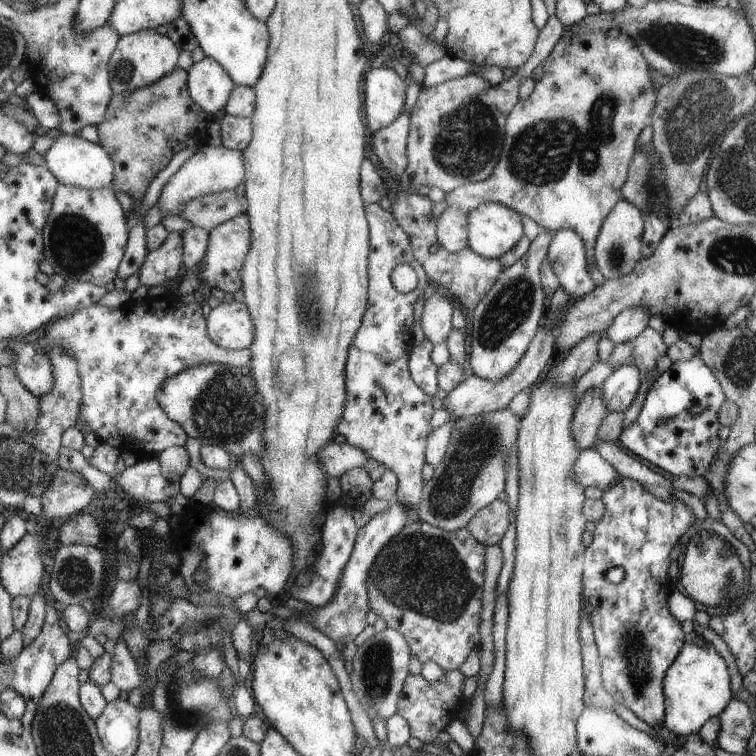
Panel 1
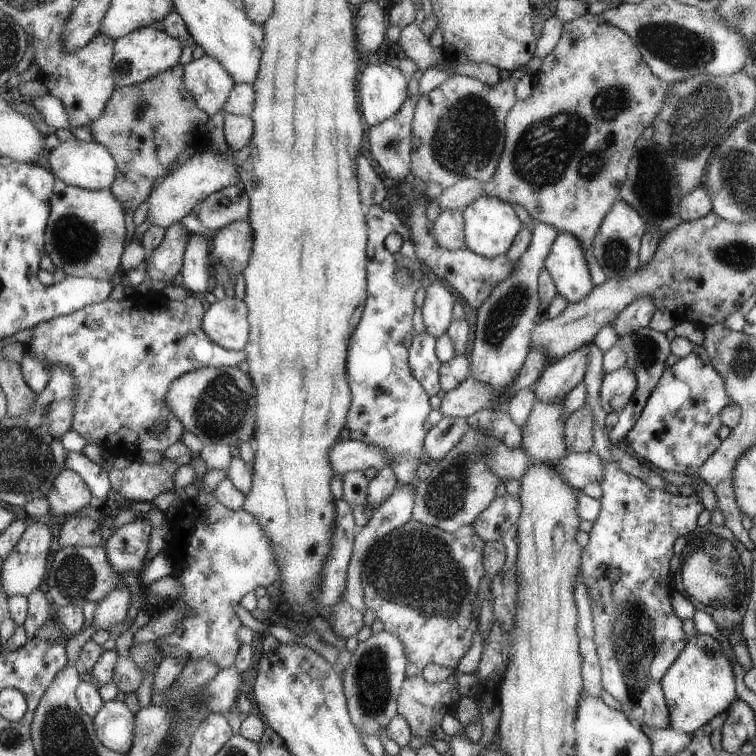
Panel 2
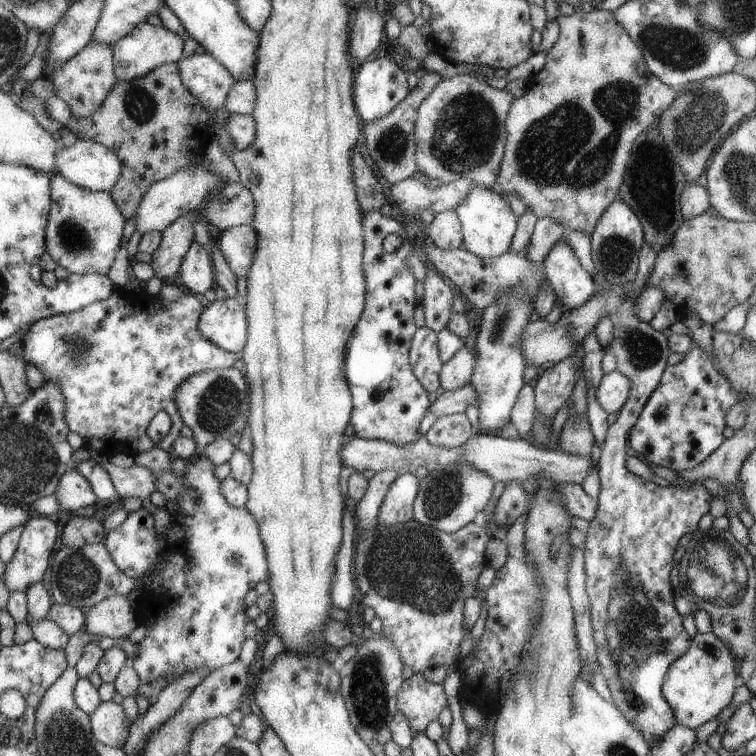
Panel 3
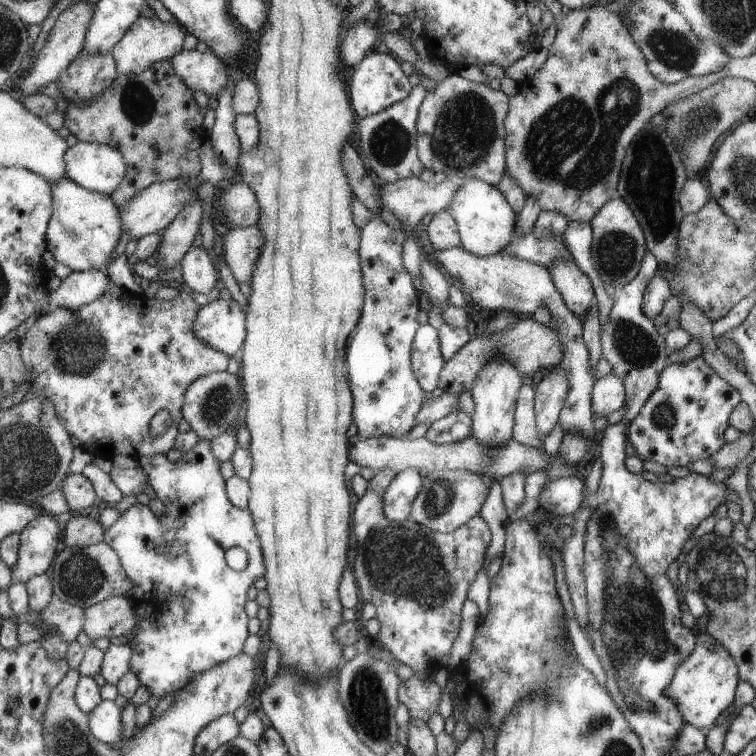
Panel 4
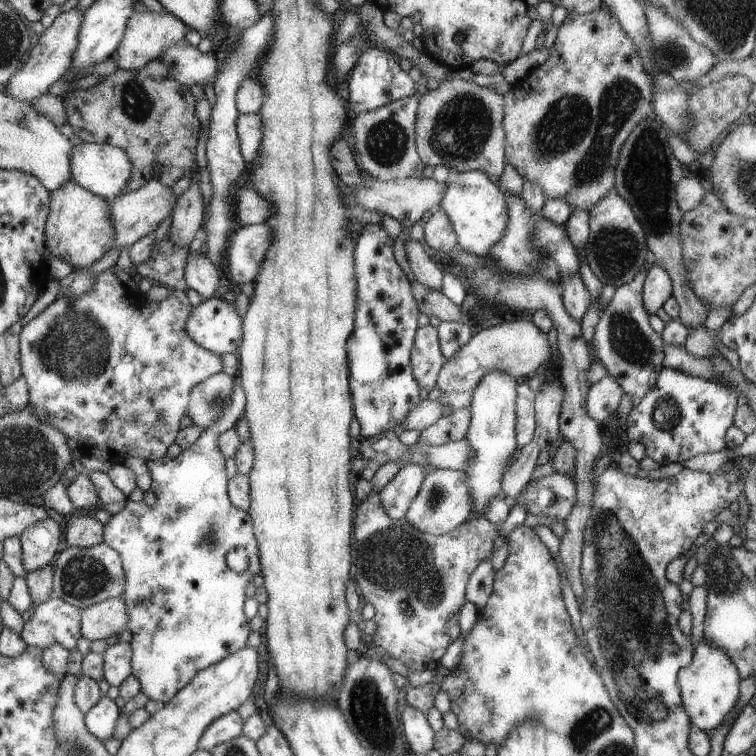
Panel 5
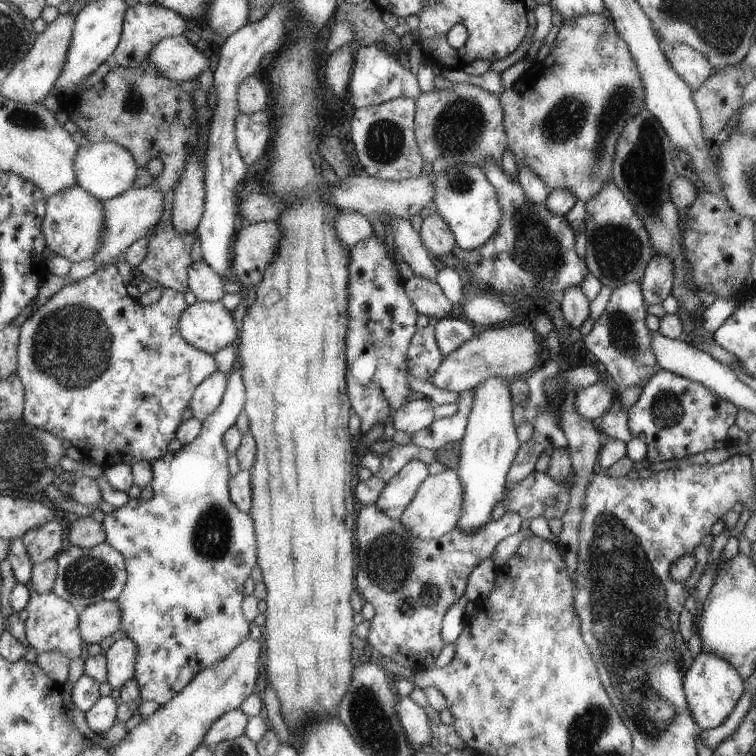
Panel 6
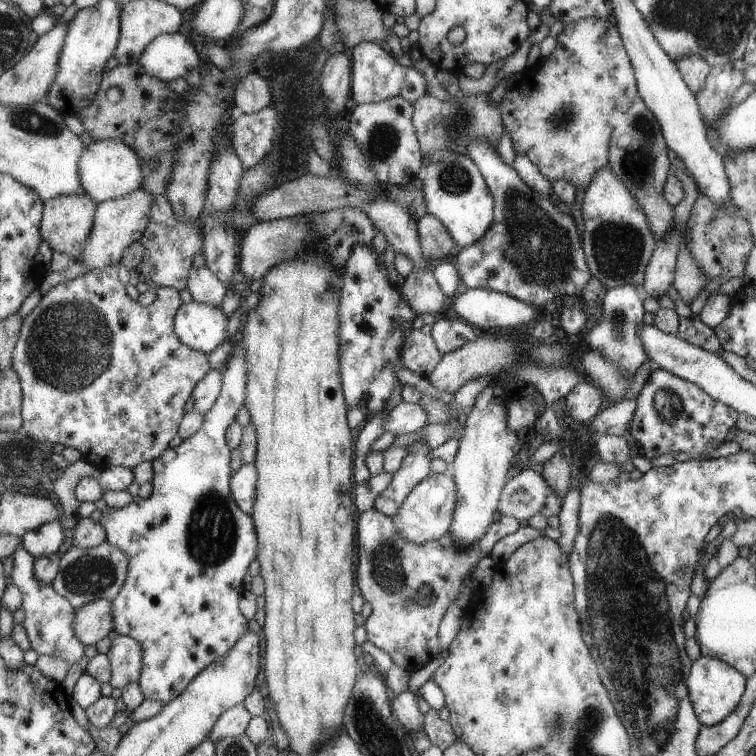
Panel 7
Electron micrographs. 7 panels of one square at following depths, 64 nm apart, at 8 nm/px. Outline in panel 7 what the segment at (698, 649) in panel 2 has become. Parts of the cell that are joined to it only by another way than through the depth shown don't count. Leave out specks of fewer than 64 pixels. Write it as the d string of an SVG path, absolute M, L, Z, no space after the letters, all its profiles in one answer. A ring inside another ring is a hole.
M699 655L691 663L691 672L686 678L686 692L701 725L706 727L721 722L737 706L746 685L746 677L717 657Z

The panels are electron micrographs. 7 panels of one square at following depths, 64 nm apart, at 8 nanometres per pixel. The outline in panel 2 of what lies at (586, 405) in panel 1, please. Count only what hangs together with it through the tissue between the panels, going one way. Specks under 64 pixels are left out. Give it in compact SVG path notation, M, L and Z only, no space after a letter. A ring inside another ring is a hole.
M583 404L575 412L569 414L563 424L563 444L571 453L592 451L593 416L589 406Z

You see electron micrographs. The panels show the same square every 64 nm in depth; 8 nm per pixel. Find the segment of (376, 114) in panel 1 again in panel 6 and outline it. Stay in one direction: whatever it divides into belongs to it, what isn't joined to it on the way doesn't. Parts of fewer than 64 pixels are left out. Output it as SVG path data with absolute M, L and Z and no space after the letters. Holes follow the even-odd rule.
M375 45L358 46L353 48L353 53L354 64L346 95L353 108L375 106L397 97L417 98L420 91L415 75L409 69L403 70L391 54L387 54L386 51L381 52L381 48Z

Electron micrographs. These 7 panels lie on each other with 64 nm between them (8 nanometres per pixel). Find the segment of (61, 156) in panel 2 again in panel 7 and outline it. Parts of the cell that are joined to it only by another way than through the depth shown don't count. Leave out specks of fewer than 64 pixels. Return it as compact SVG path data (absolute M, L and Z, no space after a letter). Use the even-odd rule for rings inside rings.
M103 139L91 141L78 160L78 177L85 194L96 203L122 197L128 192L141 189L142 170L138 154L130 146L119 139Z

